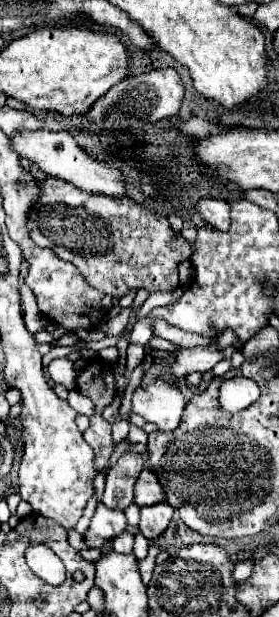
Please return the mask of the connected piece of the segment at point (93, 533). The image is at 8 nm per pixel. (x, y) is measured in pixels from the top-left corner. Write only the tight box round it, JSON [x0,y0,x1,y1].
[83,503,127,549]

